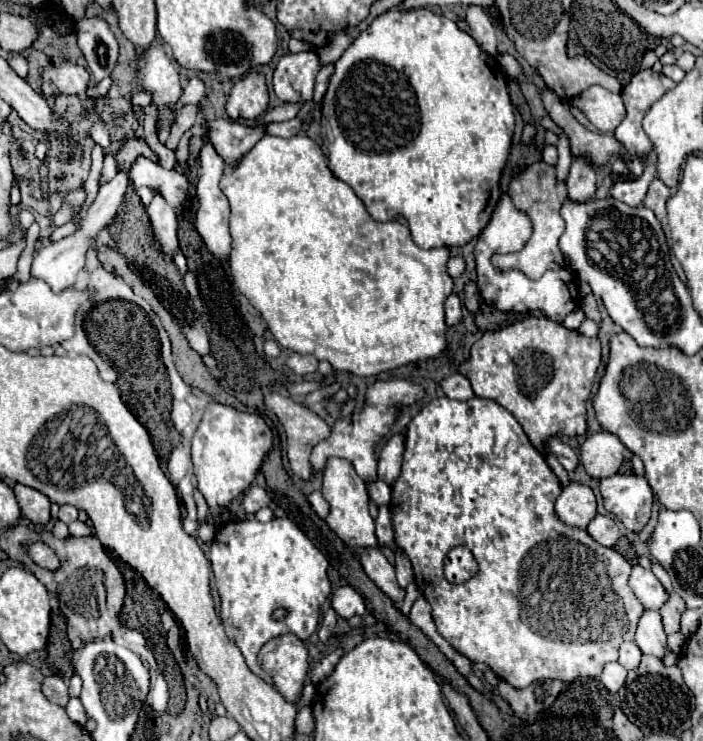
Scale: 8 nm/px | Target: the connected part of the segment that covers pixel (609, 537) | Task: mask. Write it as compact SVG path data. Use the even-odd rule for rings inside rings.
M596 514L586 530L596 542L600 542L602 546L608 546L608 548L612 548L616 544L616 540L620 538L620 530L618 530L616 522L610 516L602 516L602 514Z

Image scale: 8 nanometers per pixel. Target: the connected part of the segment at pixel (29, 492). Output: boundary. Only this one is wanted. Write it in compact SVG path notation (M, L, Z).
M16 484L14 494L20 502L22 514L34 526L44 526L44 524L50 522L50 500L42 492L38 492L34 488L28 488L24 484Z

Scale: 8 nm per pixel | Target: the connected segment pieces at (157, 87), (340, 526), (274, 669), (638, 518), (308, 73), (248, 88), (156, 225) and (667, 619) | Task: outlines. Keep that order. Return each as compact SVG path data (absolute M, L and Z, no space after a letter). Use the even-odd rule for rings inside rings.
M152 42L152 46L144 52L142 86L146 92L152 92L152 102L158 106L158 118L162 120L162 130L158 138L165 144L170 136L172 118L170 112L164 108L180 98L182 86L176 62L170 56L166 56L158 42Z
M330 458L324 470L324 484L322 494L330 504L330 512L326 516L326 524L332 532L338 534L338 538L354 552L374 548L378 544L376 532L374 532L374 520L368 512L368 492L366 482L354 472L352 464L340 458Z
M282 634L266 642L258 654L260 666L274 678L278 692L294 702L302 692L308 674L306 644L294 634Z
M614 474L600 480L600 492L604 506L612 512L628 530L642 532L652 516L654 492L644 476Z
M316 52L286 54L274 70L274 92L282 102L308 102L314 96L314 80L322 62Z
M250 72L238 80L228 96L226 110L232 120L254 120L268 106L268 86L264 74Z
M154 190L154 198L146 208L148 216L150 216L150 224L154 228L156 240L162 246L162 252L166 254L174 254L174 250L178 248L178 216L174 212L174 208L162 198L160 192Z
M672 592L670 594L670 600L660 608L666 634L674 634L674 632L680 630L680 616L682 616L684 610L686 610L686 602L682 600L680 594Z

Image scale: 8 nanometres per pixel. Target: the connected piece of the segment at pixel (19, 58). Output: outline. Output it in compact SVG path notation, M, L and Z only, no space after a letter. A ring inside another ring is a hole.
M22 54L10 56L10 58L8 58L8 64L10 64L10 68L12 68L20 78L26 78L26 74L28 74L28 60L26 60Z

